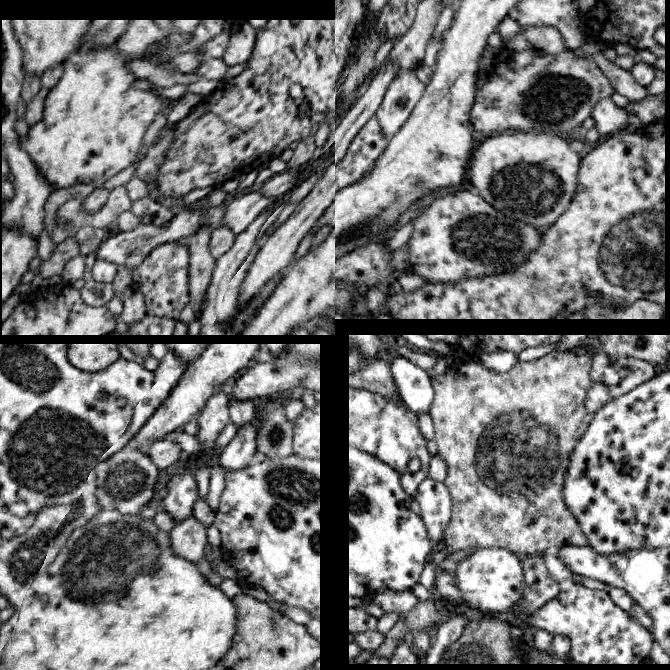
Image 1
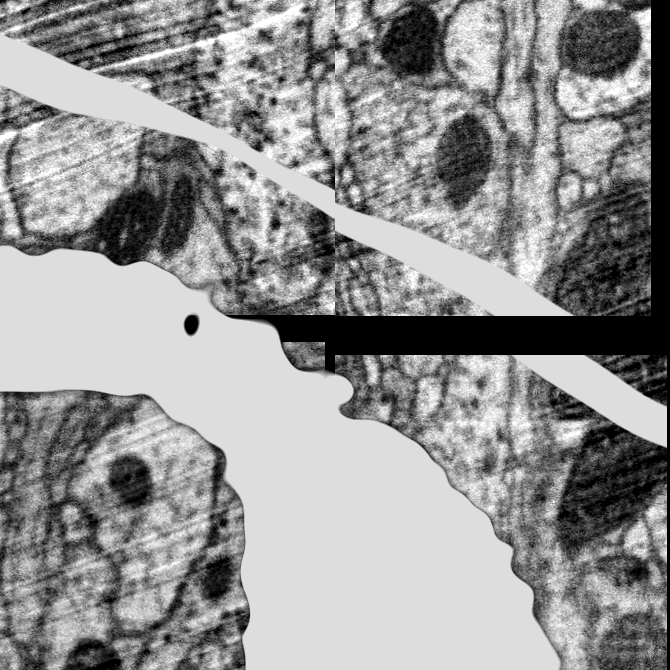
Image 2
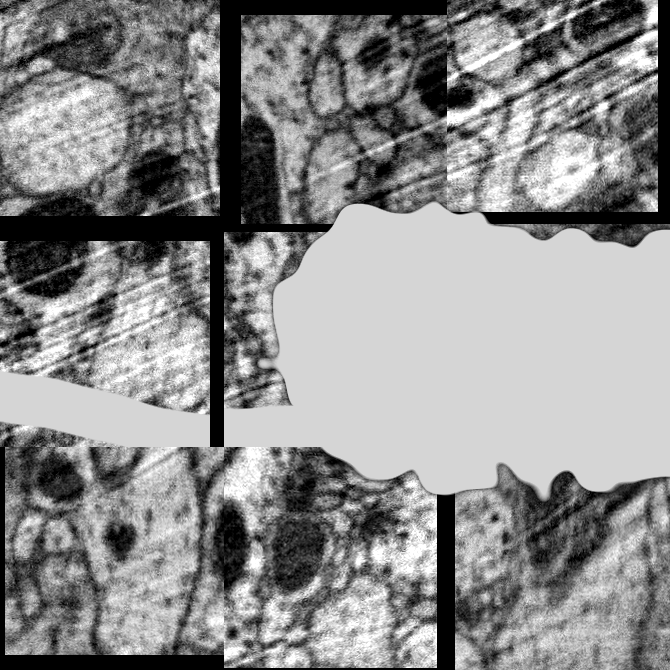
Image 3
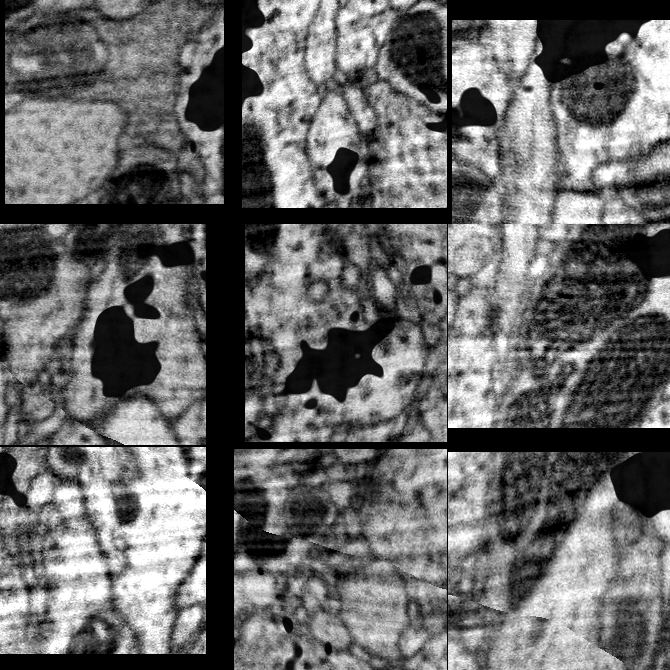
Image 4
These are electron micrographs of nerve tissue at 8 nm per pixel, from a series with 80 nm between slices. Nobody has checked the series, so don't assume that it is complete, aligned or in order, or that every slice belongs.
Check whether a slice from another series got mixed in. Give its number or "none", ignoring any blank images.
1

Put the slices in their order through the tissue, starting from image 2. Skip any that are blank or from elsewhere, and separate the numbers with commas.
2, 4, 3

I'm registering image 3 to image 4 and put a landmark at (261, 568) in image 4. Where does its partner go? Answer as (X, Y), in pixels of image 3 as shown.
(223, 602)

